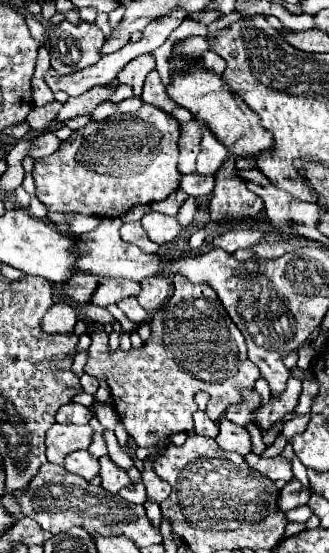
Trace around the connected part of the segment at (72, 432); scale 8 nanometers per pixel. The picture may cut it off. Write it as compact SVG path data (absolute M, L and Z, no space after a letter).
M53 424L47 430L47 460L63 466L65 456L83 450L91 444L93 428L87 426L71 426L71 424Z

